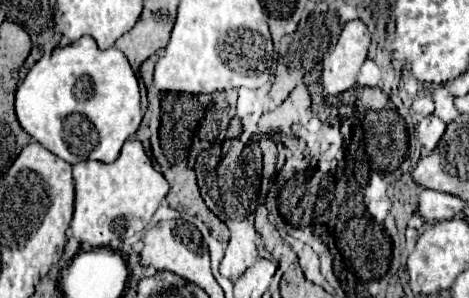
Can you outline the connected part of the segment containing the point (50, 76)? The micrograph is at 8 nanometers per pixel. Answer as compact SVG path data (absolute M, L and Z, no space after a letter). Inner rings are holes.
M84 35L66 47L56 47L28 71L16 91L16 115L22 129L32 139L36 139L40 145L70 165L86 159L112 163L118 159L124 141L138 131L138 125L142 121L138 79L120 49L110 47L102 51L96 47L96 41L92 37Z

